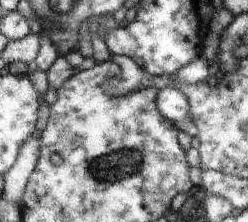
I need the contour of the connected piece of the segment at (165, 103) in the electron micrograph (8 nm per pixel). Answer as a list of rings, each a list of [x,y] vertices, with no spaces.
[[[162,88],[156,94],[156,110],[190,137],[198,135],[198,128],[189,118],[188,98],[178,88]]]

